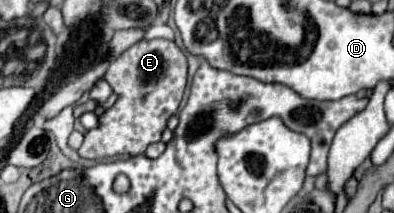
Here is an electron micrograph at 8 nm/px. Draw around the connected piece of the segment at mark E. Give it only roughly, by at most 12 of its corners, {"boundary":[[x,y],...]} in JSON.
{"boundary":[[140,40],[104,74],[118,100],[88,160],[144,154],[186,88],[186,54]]}

